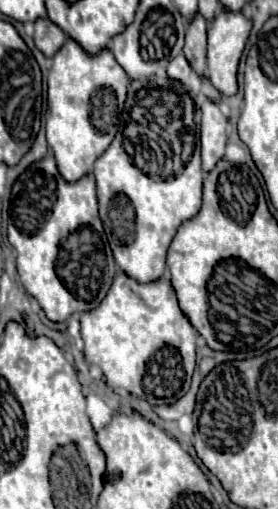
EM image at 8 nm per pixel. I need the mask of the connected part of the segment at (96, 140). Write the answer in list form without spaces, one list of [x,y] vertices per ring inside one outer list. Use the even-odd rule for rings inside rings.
[[[68,38],[64,48],[54,56],[48,74],[48,114],[46,138],[60,176],[66,182],[78,182],[84,174],[92,174],[92,166],[112,144],[118,130],[118,118],[124,112],[126,88],[130,78],[106,48],[98,56],[84,52]]]

